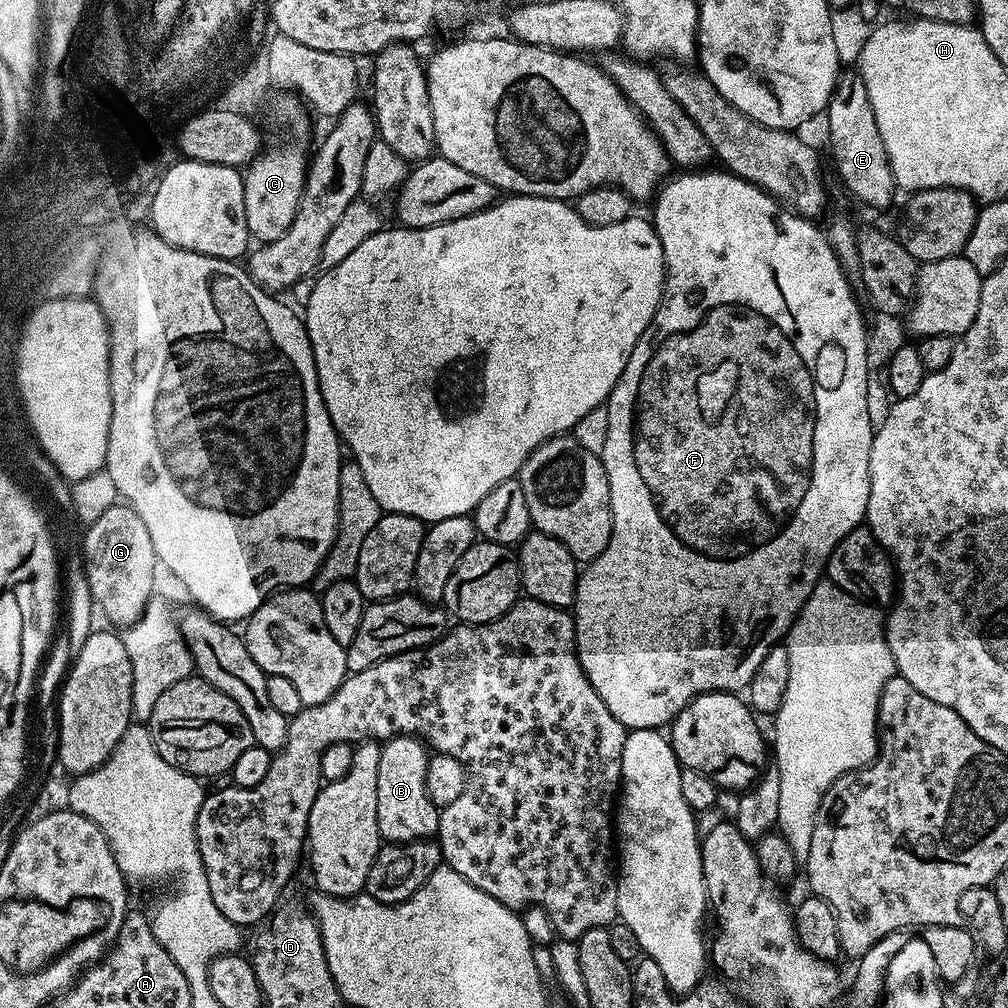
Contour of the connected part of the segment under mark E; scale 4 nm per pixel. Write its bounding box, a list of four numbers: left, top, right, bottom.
[826,71,898,208]

